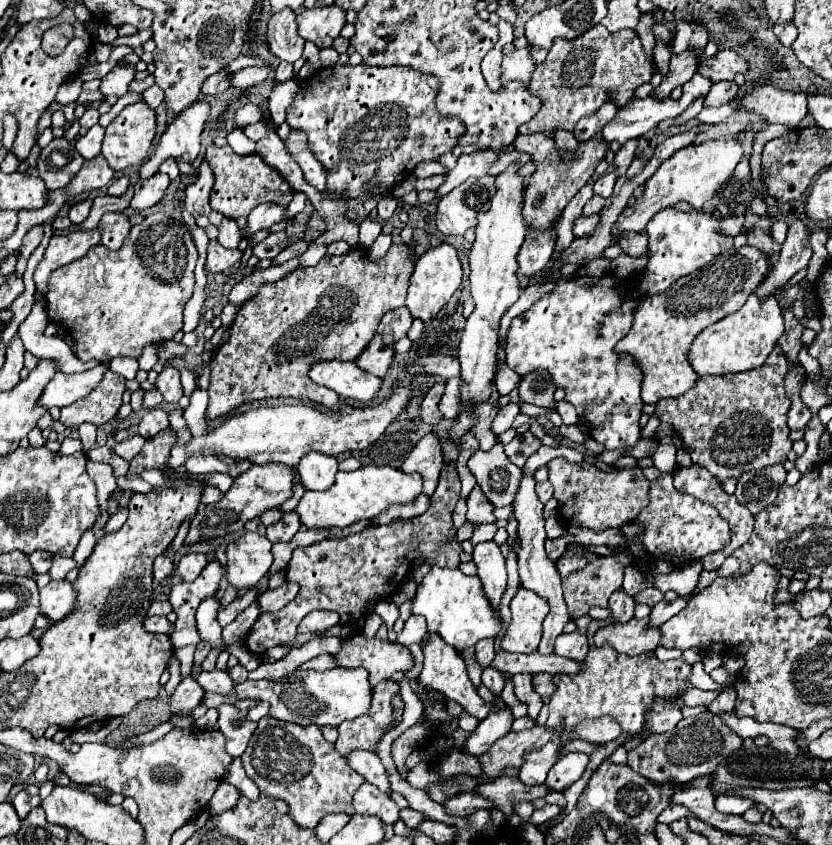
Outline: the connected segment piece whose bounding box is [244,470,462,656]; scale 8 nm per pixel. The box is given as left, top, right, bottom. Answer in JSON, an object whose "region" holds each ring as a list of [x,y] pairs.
{"region":[[[444,470],[436,492],[430,498],[430,506],[422,516],[410,520],[394,520],[386,526],[368,526],[358,534],[350,534],[342,540],[324,540],[292,552],[292,564],[288,562],[286,576],[298,580],[300,592],[278,612],[262,612],[244,638],[246,648],[252,654],[264,654],[272,646],[290,644],[296,636],[300,620],[314,610],[334,610],[340,614],[342,624],[354,624],[366,616],[368,602],[390,598],[406,580],[410,566],[416,558],[424,556],[430,566],[458,568],[462,546],[456,540],[456,528],[452,524],[452,512],[460,500],[460,478],[456,470]]]}

